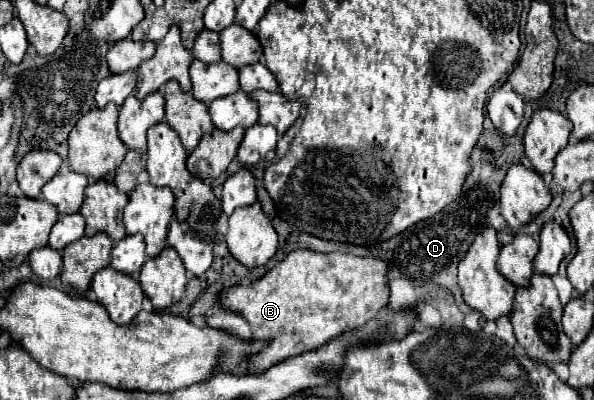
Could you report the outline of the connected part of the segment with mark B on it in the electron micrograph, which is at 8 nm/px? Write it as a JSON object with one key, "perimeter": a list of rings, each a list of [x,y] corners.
{"perimeter":[[[296,249],[248,287],[234,285],[224,291],[220,305],[226,311],[214,311],[208,317],[208,325],[214,329],[226,329],[240,339],[252,337],[254,341],[270,341],[270,345],[258,355],[250,355],[248,367],[244,367],[246,373],[262,373],[274,363],[318,349],[340,333],[364,327],[370,319],[374,319],[380,309],[388,305],[390,289],[386,273],[388,263],[376,257]]]}

